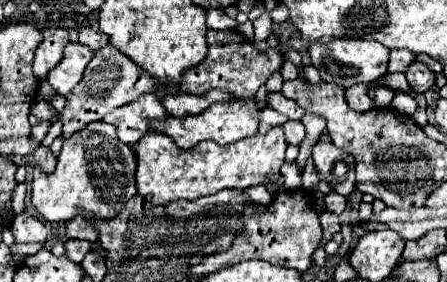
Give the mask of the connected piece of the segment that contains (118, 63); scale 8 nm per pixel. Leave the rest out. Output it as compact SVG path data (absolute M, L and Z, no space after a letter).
M106 45L92 57L82 81L66 97L66 107L60 115L62 139L68 139L70 135L78 133L78 129L84 129L92 121L100 121L106 113L118 109L120 105L126 105L144 93L154 93L154 89L156 89L156 81L144 69L134 65L126 55L122 55L112 45Z

